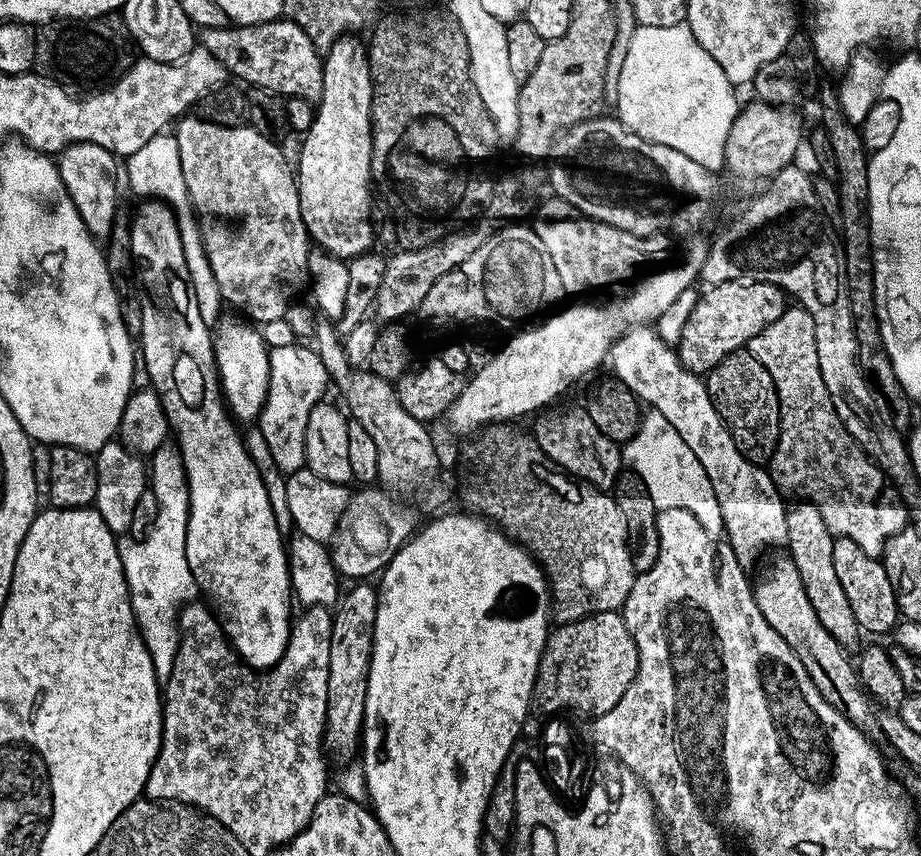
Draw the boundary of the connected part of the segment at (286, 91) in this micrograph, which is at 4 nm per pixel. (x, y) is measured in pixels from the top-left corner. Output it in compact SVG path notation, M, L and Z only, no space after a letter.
M287 18L242 24L227 28L206 28L199 33L199 43L222 64L233 77L237 76L245 85L264 88L281 97L297 96L319 101L322 94L324 61L321 53L306 38L302 26Z

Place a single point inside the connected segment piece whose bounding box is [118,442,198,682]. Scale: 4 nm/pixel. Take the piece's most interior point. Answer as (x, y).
(159, 581)

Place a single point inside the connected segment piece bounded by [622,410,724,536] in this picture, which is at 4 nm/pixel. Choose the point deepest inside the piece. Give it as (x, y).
(673, 477)

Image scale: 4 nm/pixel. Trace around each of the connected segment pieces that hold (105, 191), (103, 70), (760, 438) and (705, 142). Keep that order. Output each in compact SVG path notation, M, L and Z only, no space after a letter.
M70 144L58 156L62 182L82 222L86 222L86 230L93 238L107 238L112 235L118 207L116 180L112 177L116 172L116 164L118 164L118 157L97 144Z
M109 14L107 16L93 16L87 20L49 20L35 29L36 34L36 68L39 69L43 75L47 76L49 80L55 80L57 84L72 88L92 88L88 90L103 90L111 88L117 80L122 79L128 72L128 65L133 63L134 55L134 41L131 34L128 32L127 23L124 21L123 15Z
M747 348L732 351L705 377L709 398L723 424L731 432L739 452L754 464L765 465L777 448L781 430L777 388L766 366Z
M687 23L674 26L639 25L634 30L630 50L627 51L626 62L622 65L622 74L619 75L618 100L614 105L614 112L620 121L624 123L624 126L634 134L638 134L650 142L670 146L670 150L682 150L682 154L686 154L686 158L694 158L694 162L698 162L698 166L706 166L716 174L725 167L726 140L730 135L730 128L734 124L736 116L739 115L742 109L741 101L736 101L736 92L738 92L737 85L732 84L730 78L726 78L722 66L718 66L718 62L714 62L714 58L710 58L710 54L706 54L706 50L702 50L702 46L698 46L698 42L688 28Z

